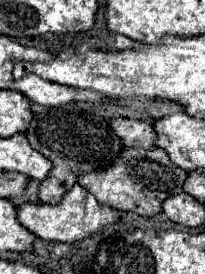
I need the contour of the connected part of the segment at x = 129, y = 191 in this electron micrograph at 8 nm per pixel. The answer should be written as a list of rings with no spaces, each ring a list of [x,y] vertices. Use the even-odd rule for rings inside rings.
[[[124,147],[120,151],[120,155],[106,169],[84,173],[78,177],[78,183],[84,189],[88,189],[98,199],[98,203],[102,203],[106,207],[152,217],[152,215],[160,213],[164,199],[182,193],[186,175],[188,173],[184,169],[176,167],[168,159],[168,155],[164,155],[164,151],[160,151],[158,147],[152,147],[152,149]]]

